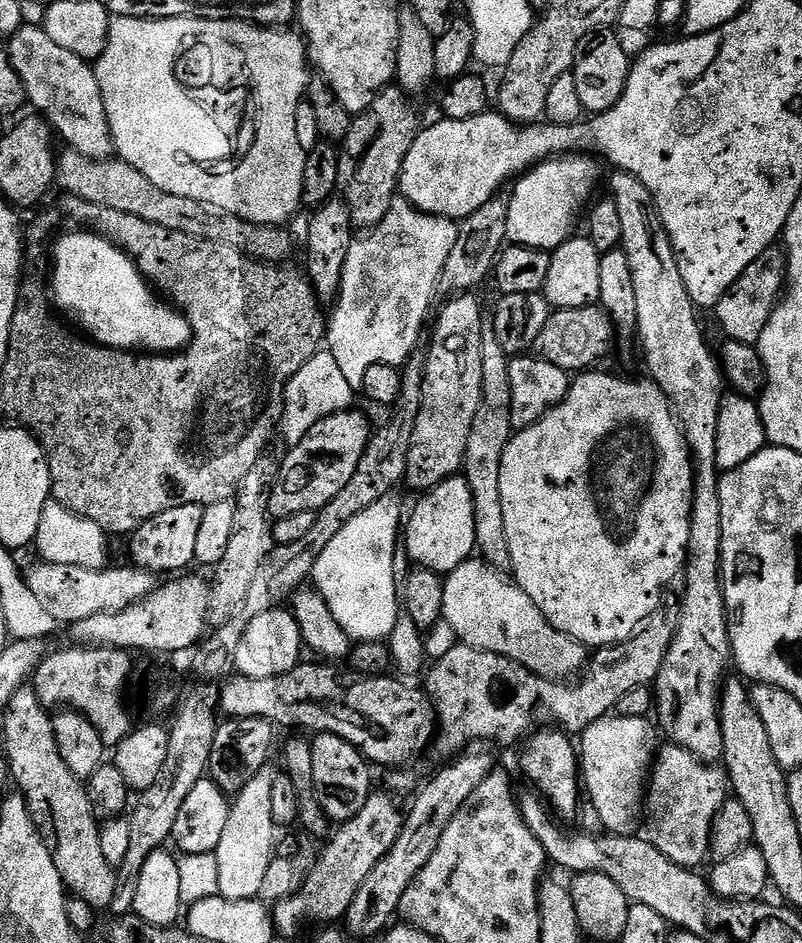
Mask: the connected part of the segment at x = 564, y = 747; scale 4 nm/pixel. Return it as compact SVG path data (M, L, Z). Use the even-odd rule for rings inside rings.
M536 730L523 741L520 768L541 800L552 809L552 815L561 822L575 821L582 807L582 773L577 745L567 732Z

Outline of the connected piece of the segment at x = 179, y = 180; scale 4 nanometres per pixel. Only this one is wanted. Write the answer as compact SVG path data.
M133 16L115 17L108 31L106 46L102 50L99 60L95 61L94 64L98 86L102 90L102 102L106 106L106 118L110 122L110 134L112 135L112 146L115 155L119 159L126 161L130 166L134 166L134 170L146 174L146 178L150 178L150 182L154 182L154 186L158 186L158 190L162 190L166 194L178 194L182 198L194 198L194 202L210 202L210 206L218 206L218 210L226 210L238 218L249 220L255 224L274 224L280 226L285 222L291 221L302 208L302 174L306 174L306 158L308 157L308 153L302 150L302 146L298 146L298 133L294 127L294 114L298 114L298 106L305 99L308 91L308 82L310 79L308 68L310 72L310 61L305 41L295 31L293 31L294 33L288 31L292 30L266 28L259 24L242 20L199 20L193 16L179 16L178 18L170 18L169 20L139 20Z

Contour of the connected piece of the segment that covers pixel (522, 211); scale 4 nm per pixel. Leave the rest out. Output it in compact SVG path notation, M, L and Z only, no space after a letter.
M565 154L529 168L515 181L517 184L512 196L507 197L507 239L527 248L540 248L543 252L552 252L566 243L573 235L572 227L575 226L584 203L586 208L593 199L592 191L600 180L599 163L601 164L599 159L588 154Z

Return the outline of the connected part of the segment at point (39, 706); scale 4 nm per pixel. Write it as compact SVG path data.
M25 686L10 698L10 702L2 709L4 716L4 752L3 759L8 761L8 770L21 793L26 794L29 805L37 806L32 814L32 821L40 832L46 847L52 849L54 866L58 866L58 874L62 878L65 889L75 899L86 902L94 910L108 910L114 899L117 869L106 862L102 854L102 842L100 841L100 824L97 813L94 811L85 781L79 780L74 774L70 774L70 766L66 766L62 754L58 754L58 742L54 738L54 726L49 709L38 698L35 688Z

